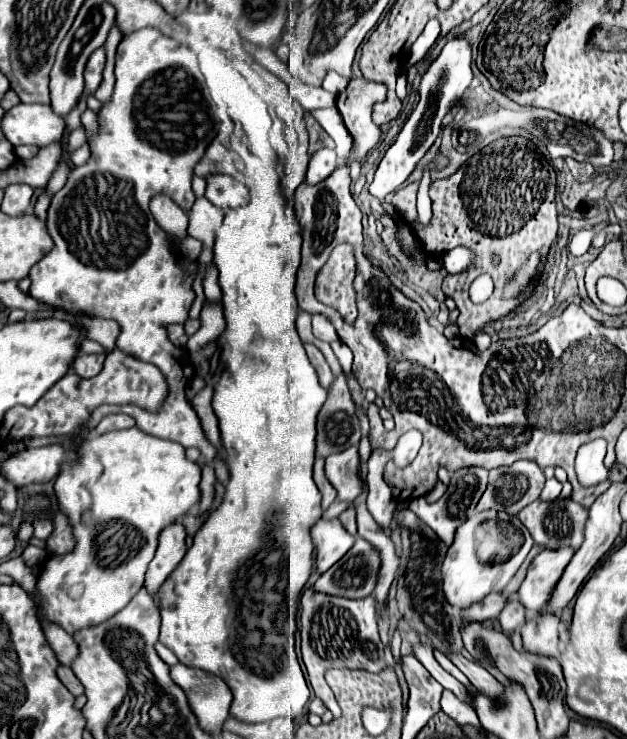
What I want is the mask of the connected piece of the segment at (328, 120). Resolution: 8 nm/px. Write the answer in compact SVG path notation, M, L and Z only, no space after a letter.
M336 107L316 109L316 111L310 111L310 113L312 113L312 117L324 127L324 131L334 139L334 143L336 143L336 155L338 155L338 165L344 165L344 163L346 163L346 157L348 157L348 153L350 153L352 137L350 137L350 133L346 131L340 113L336 111Z

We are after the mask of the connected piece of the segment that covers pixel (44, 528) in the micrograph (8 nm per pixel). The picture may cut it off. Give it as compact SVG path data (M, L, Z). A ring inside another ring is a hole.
M36 519L34 521L34 537L40 541L46 541L52 533L52 521L50 519Z

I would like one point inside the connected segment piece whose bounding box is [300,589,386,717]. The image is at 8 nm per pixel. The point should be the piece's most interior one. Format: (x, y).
(336, 632)

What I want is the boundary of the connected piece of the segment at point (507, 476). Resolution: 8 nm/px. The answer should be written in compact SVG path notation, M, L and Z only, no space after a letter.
M522 459L508 467L490 469L488 487L476 509L510 509L510 513L518 513L528 503L540 499L542 489L542 469L534 461Z

